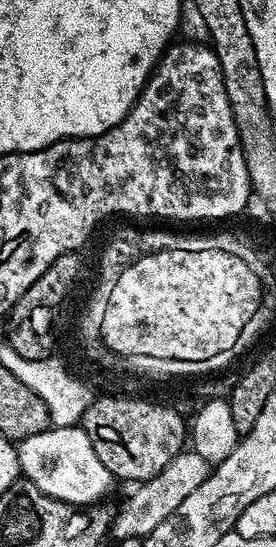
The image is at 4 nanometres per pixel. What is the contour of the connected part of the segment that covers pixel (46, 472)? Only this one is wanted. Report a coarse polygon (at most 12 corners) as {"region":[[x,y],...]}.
{"region":[[82,427],[17,442],[18,468],[49,497],[90,507],[110,489]]}

